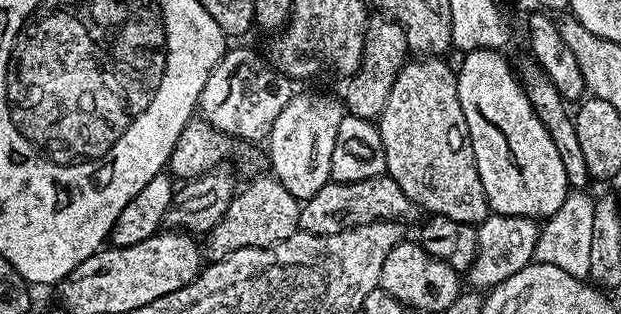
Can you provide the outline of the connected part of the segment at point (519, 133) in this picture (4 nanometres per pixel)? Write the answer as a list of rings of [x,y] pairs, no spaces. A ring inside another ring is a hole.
[[[477,48],[461,57],[462,65],[457,65],[456,68],[460,110],[464,110],[464,122],[468,122],[476,170],[480,174],[480,182],[484,182],[484,194],[490,203],[491,213],[499,216],[523,216],[542,222],[556,214],[572,189],[568,174],[564,174],[564,162],[560,162],[560,153],[552,143],[550,131],[544,122],[540,122],[540,118],[536,118],[536,110],[532,110],[532,102],[528,102],[515,69],[514,72],[510,69],[509,62],[502,54],[492,48]]]

